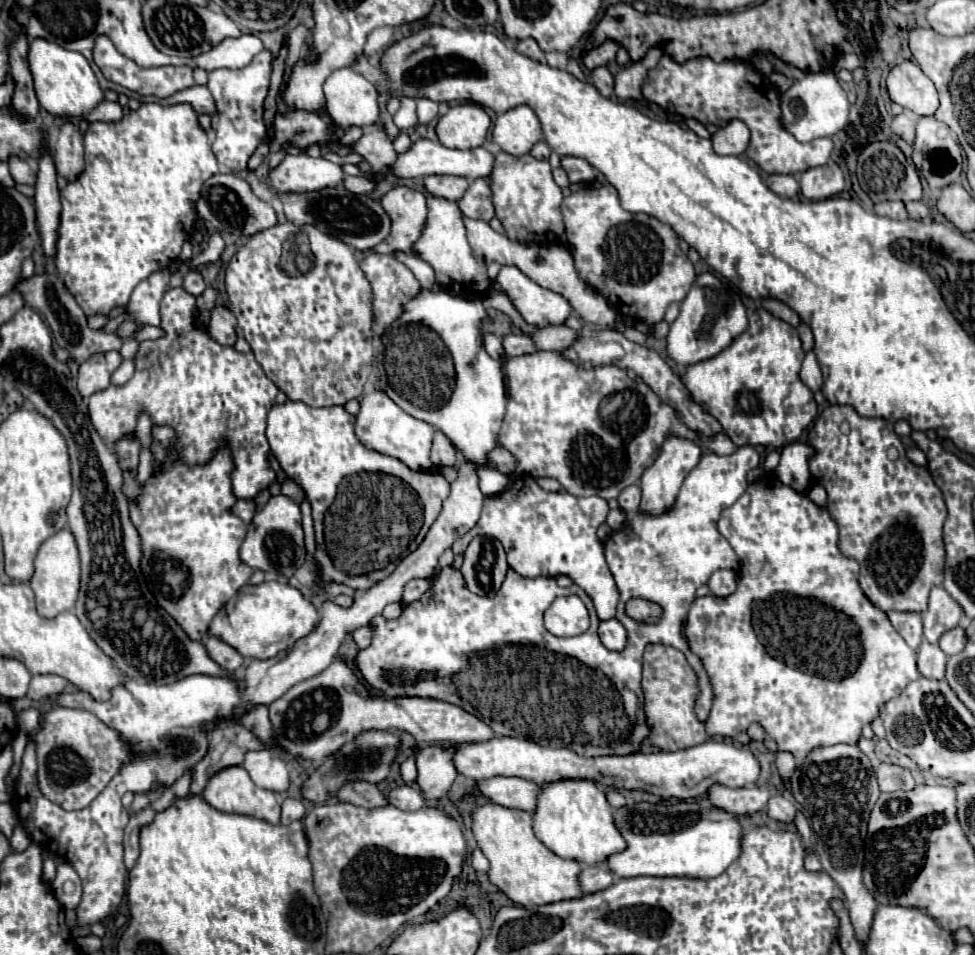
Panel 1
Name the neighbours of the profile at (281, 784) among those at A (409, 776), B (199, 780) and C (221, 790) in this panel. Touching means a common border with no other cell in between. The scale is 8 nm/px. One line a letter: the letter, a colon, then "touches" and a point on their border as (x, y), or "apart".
A: apart
B: touches (251, 750)
C: touches (257, 785)

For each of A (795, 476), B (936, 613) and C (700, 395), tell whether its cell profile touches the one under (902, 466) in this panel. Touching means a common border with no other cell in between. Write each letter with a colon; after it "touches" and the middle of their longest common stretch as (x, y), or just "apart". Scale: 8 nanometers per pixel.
A: touches (809, 458)
B: touches (928, 597)
C: touches (813, 422)

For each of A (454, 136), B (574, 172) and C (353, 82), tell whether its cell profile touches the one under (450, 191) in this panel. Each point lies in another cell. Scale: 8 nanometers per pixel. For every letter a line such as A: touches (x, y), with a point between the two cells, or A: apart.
A: apart
B: apart
C: apart

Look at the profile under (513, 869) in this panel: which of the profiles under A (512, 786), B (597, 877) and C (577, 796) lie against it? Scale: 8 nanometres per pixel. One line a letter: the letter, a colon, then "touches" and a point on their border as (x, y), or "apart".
A: touches (508, 807)
B: touches (579, 880)
C: touches (547, 846)

